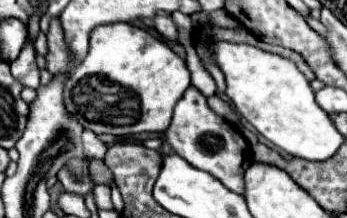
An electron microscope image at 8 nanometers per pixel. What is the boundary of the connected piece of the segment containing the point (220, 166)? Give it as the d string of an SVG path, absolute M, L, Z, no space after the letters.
M188 87L184 97L178 101L172 123L166 129L166 141L190 165L212 173L230 191L234 193L244 191L244 171L252 163L248 141L240 135L238 129L234 129L226 119L216 115L206 105L206 97L196 87Z

